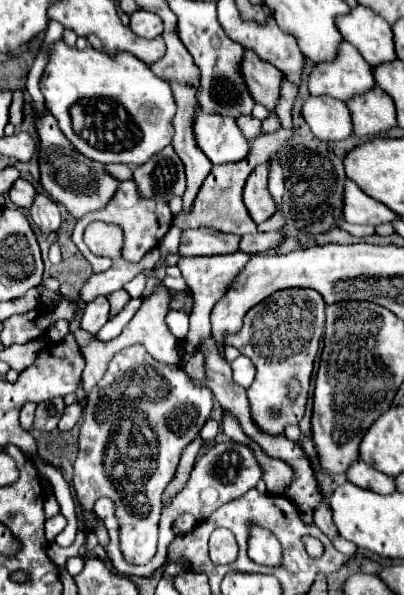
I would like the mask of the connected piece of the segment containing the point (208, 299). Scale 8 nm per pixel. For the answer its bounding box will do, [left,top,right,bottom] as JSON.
[178,252,252,350]

